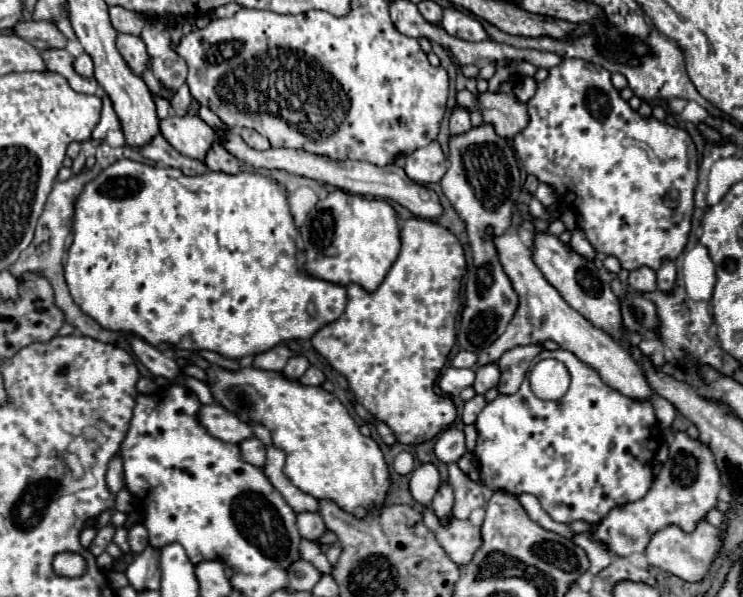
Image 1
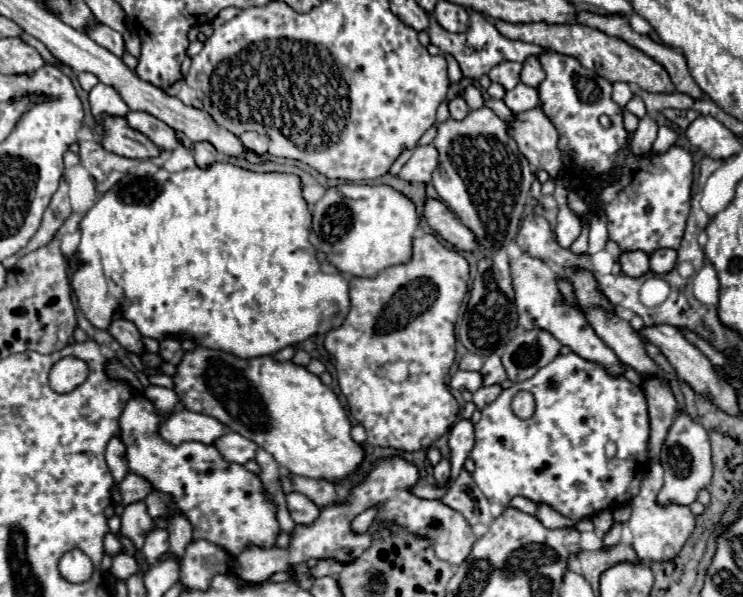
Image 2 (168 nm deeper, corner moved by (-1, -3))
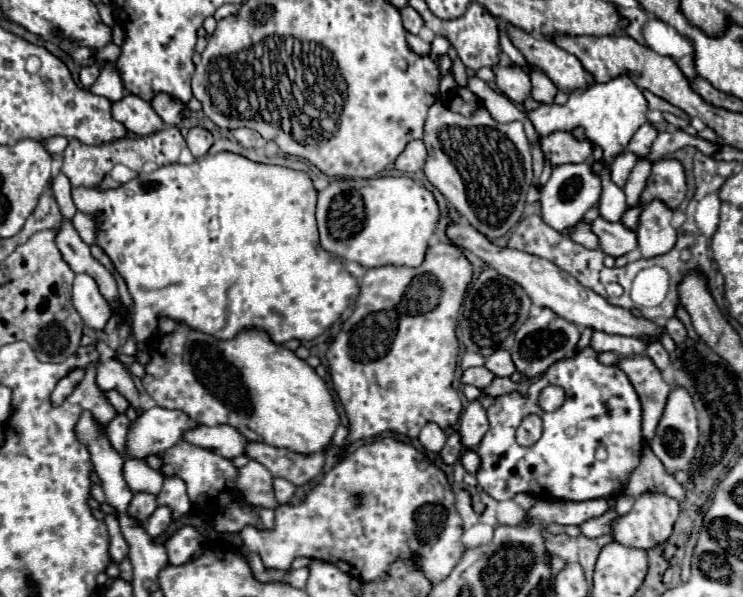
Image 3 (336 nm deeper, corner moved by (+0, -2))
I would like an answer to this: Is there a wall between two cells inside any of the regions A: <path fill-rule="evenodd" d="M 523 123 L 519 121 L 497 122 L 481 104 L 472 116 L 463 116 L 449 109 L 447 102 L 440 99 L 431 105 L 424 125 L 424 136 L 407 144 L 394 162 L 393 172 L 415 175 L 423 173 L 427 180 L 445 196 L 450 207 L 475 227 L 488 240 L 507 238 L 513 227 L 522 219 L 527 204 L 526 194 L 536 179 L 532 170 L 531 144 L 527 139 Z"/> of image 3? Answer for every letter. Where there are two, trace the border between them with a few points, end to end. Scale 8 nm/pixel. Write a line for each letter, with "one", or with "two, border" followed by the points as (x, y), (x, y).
A: two, border (422, 139), (426, 149), (426, 159), (422, 168), (423, 172)

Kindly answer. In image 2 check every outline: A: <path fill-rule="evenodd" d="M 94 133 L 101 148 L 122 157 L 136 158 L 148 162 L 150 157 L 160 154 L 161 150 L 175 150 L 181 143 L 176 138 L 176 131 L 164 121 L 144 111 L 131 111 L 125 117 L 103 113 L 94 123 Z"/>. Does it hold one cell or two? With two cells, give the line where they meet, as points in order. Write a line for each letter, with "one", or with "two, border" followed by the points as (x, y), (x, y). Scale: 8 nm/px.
A: two, border (124, 117), (123, 119), (129, 127), (144, 135), (161, 149)

